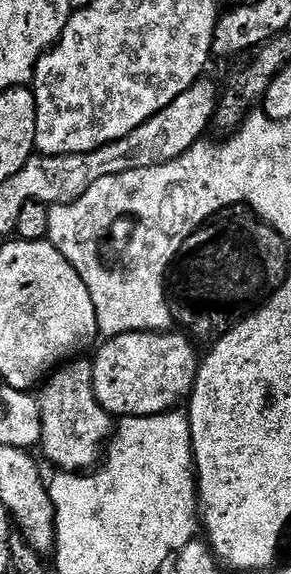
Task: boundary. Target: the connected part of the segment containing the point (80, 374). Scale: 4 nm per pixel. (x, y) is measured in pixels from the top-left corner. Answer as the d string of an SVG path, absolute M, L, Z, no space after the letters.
M78 357L59 366L41 384L42 395L37 396L42 418L40 450L62 473L89 472L103 458L104 448L116 426L115 420L102 408L94 392L94 364L89 358L82 358L86 357Z

